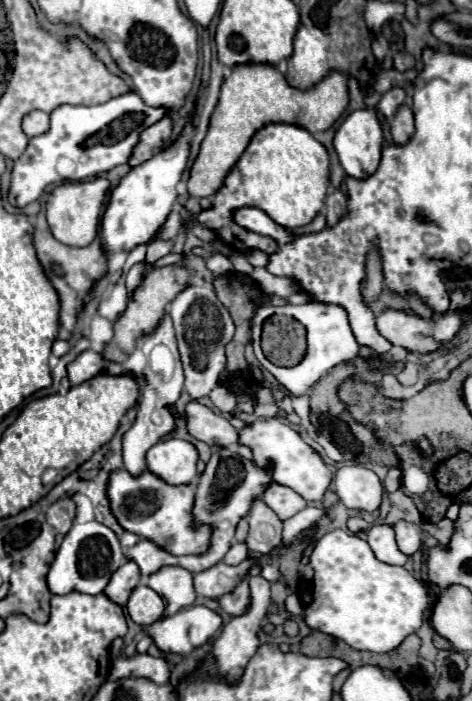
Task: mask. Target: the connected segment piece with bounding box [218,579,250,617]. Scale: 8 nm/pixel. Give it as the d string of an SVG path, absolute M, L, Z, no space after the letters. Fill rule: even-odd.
M244 579L244 583L240 583L240 587L236 587L236 591L224 595L224 599L218 599L220 601L220 607L232 615L232 617L240 617L248 611L250 607L250 591L248 591L248 579Z

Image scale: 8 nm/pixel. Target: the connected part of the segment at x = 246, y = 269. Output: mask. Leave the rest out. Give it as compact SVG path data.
M232 254L229 258L233 263L235 271L246 275L250 275L250 273L252 273L254 268L250 265L250 263L248 263L247 257L240 254Z

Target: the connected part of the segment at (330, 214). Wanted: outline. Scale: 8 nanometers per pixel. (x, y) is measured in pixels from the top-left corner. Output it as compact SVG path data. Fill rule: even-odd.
M330 187L330 193L324 199L326 223L336 223L336 219L340 219L340 215L344 215L344 203L346 203L346 197L344 197L342 189Z

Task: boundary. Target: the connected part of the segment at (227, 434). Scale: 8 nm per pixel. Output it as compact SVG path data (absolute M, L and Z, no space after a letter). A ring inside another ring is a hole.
M190 401L186 405L184 415L186 415L186 429L194 439L218 447L238 443L238 431L230 425L230 421L224 415L208 409L206 405Z

